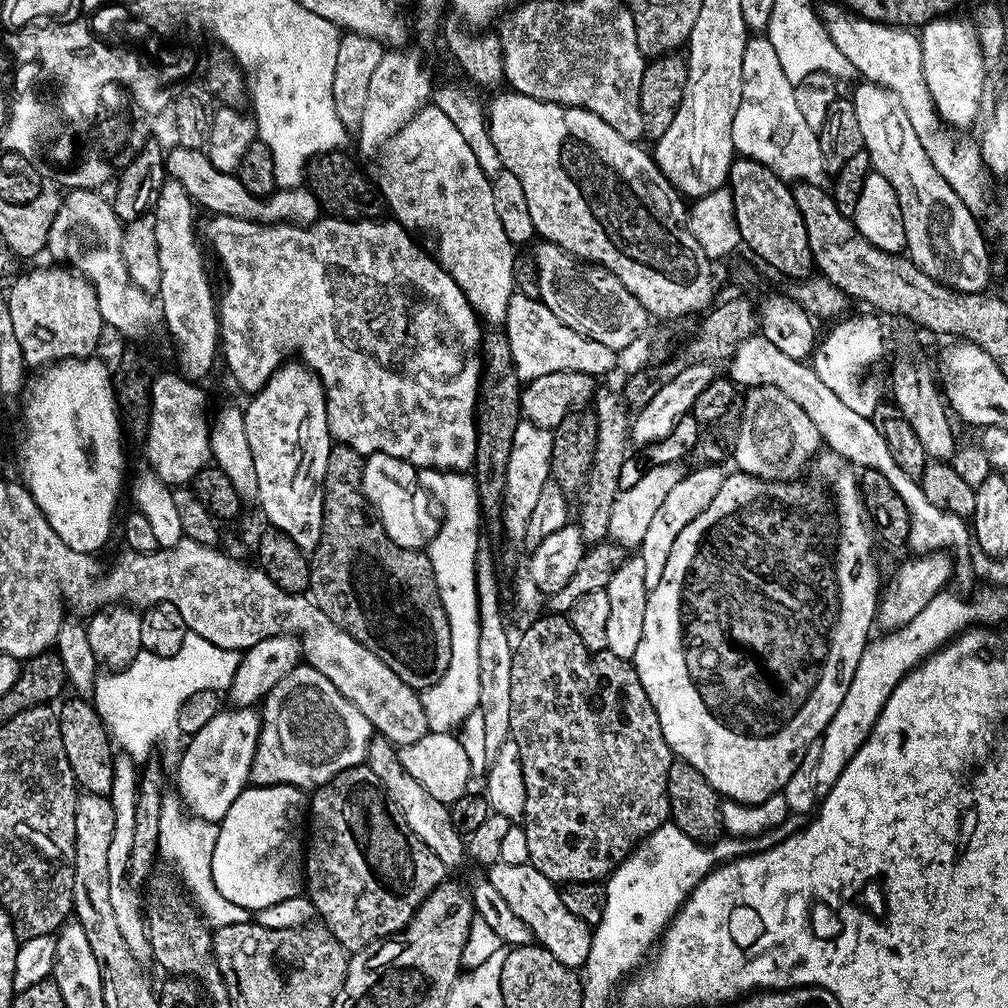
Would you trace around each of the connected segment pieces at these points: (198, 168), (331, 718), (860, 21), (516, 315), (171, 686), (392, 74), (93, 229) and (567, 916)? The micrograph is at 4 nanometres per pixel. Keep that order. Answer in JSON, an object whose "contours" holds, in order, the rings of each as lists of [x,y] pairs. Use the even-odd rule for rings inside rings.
{"contours":[[[[174,146],[172,148],[172,150],[171,148],[169,149],[165,157],[165,171],[167,175],[171,179],[178,181],[179,184],[183,186],[184,190],[186,190],[189,197],[191,197],[200,208],[202,206],[210,210],[209,213],[213,215],[238,217],[243,220],[255,220],[256,223],[295,223],[301,226],[315,223],[321,215],[322,207],[319,200],[305,187],[299,186],[297,188],[279,189],[273,191],[272,195],[262,199],[255,193],[250,193],[246,190],[246,186],[242,184],[240,178],[235,173],[224,172],[214,168],[207,153],[203,149],[182,148],[179,146]]],[[[307,662],[297,664],[274,690],[268,692],[259,713],[260,737],[250,775],[253,785],[293,784],[296,774],[292,768],[298,760],[298,782],[302,782],[302,790],[315,790],[342,770],[368,759],[374,729],[366,714],[362,714],[354,702],[342,698],[338,686],[334,686],[326,674],[318,674]]],[[[843,3],[819,5],[820,20],[826,26],[834,46],[846,54],[853,63],[857,73],[865,81],[892,90],[902,102],[910,123],[914,126],[914,134],[918,134],[918,142],[922,142],[922,150],[934,162],[934,170],[950,182],[954,194],[966,202],[971,212],[980,214],[988,204],[989,173],[980,153],[979,143],[975,139],[963,140],[940,118],[934,98],[930,94],[930,86],[926,86],[926,70],[922,70],[922,46],[920,37],[911,27],[895,24],[879,24],[868,20],[865,16],[857,16],[848,11]]],[[[517,290],[508,300],[502,331],[508,338],[512,364],[522,382],[555,372],[581,372],[603,378],[616,368],[617,349],[602,346],[602,342],[578,334],[578,330],[570,330],[566,322],[558,322],[554,310],[547,308],[540,299]]],[[[189,632],[178,656],[159,656],[141,650],[126,667],[98,675],[92,700],[113,741],[124,747],[121,749],[125,755],[143,762],[159,744],[181,747],[178,710],[182,710],[182,702],[190,694],[198,694],[198,690],[223,693],[231,689],[241,659],[241,653],[214,646],[214,642],[206,642],[206,638]]],[[[404,50],[385,51],[371,75],[366,110],[362,110],[362,122],[358,129],[360,148],[364,152],[379,153],[392,137],[404,129],[406,122],[410,122],[410,118],[414,118],[429,103],[433,93],[434,82],[420,65],[419,58],[400,51]]],[[[83,187],[69,191],[67,193],[69,196],[65,195],[61,199],[60,209],[54,215],[53,225],[50,226],[46,252],[47,255],[52,255],[56,259],[53,261],[56,262],[64,262],[64,259],[68,259],[67,263],[95,288],[98,310],[102,314],[105,325],[111,331],[113,328],[124,336],[133,336],[134,339],[140,340],[156,323],[157,325],[161,323],[161,310],[149,293],[132,284],[126,264],[122,262],[122,234],[124,233],[122,221],[116,216],[111,203],[107,199],[103,200],[98,193],[100,192]]],[[[496,861],[489,867],[487,878],[501,894],[507,906],[532,932],[533,939],[550,951],[567,968],[581,969],[587,962],[592,941],[592,928],[575,918],[562,903],[559,887],[530,863],[510,864]]]]}

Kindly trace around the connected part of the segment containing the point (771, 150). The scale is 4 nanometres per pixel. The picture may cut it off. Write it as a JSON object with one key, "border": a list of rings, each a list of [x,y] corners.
{"border":[[[749,35],[746,54],[742,54],[742,102],[738,114],[734,114],[732,141],[741,157],[757,160],[785,182],[823,185],[824,151],[819,135],[810,130],[806,118],[802,118],[802,110],[798,110],[795,88],[782,71],[767,35]]]}

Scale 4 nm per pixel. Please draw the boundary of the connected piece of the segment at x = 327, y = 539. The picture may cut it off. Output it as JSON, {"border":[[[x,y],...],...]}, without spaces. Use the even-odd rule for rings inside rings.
{"border":[[[336,442],[324,476],[324,517],[318,546],[310,554],[310,599],[317,604],[350,638],[362,642],[366,650],[378,654],[402,682],[423,690],[434,686],[450,666],[450,622],[438,594],[434,570],[427,551],[398,546],[386,534],[382,522],[373,513],[360,490],[360,470],[365,457],[350,446]]]}

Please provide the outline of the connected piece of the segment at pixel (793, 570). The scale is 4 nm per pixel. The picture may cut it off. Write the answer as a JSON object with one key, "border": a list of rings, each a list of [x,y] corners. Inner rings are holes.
{"border":[[[828,450],[817,455],[807,469],[806,475],[794,480],[763,480],[739,470],[733,471],[733,473],[733,476],[732,473],[725,475],[722,486],[718,486],[718,494],[714,494],[714,502],[710,502],[710,506],[706,506],[706,510],[702,510],[702,514],[698,514],[698,518],[694,518],[694,522],[690,522],[690,526],[686,526],[686,530],[682,530],[682,534],[678,534],[678,538],[674,538],[674,546],[666,558],[666,568],[662,572],[662,578],[659,579],[658,586],[649,591],[648,594],[646,622],[642,622],[642,642],[638,642],[634,663],[638,678],[658,714],[662,734],[668,745],[672,747],[673,757],[690,762],[690,766],[694,766],[694,770],[698,770],[698,774],[702,774],[702,778],[706,778],[706,782],[710,782],[710,786],[714,786],[714,790],[719,792],[721,797],[736,800],[742,804],[754,805],[761,804],[764,799],[768,799],[776,793],[783,793],[786,782],[790,782],[790,774],[794,774],[794,770],[798,770],[798,762],[802,762],[802,754],[806,754],[806,746],[810,746],[810,742],[819,740],[823,736],[830,718],[834,718],[838,706],[842,706],[842,698],[846,698],[846,690],[850,690],[850,678],[854,678],[854,670],[858,670],[858,658],[862,658],[864,647],[870,639],[868,631],[873,631],[874,628],[876,606],[882,595],[882,584],[880,586],[880,572],[876,569],[875,558],[872,557],[873,529],[870,527],[870,517],[868,506],[864,502],[864,493],[860,491],[857,469],[839,456],[837,452]]]}

